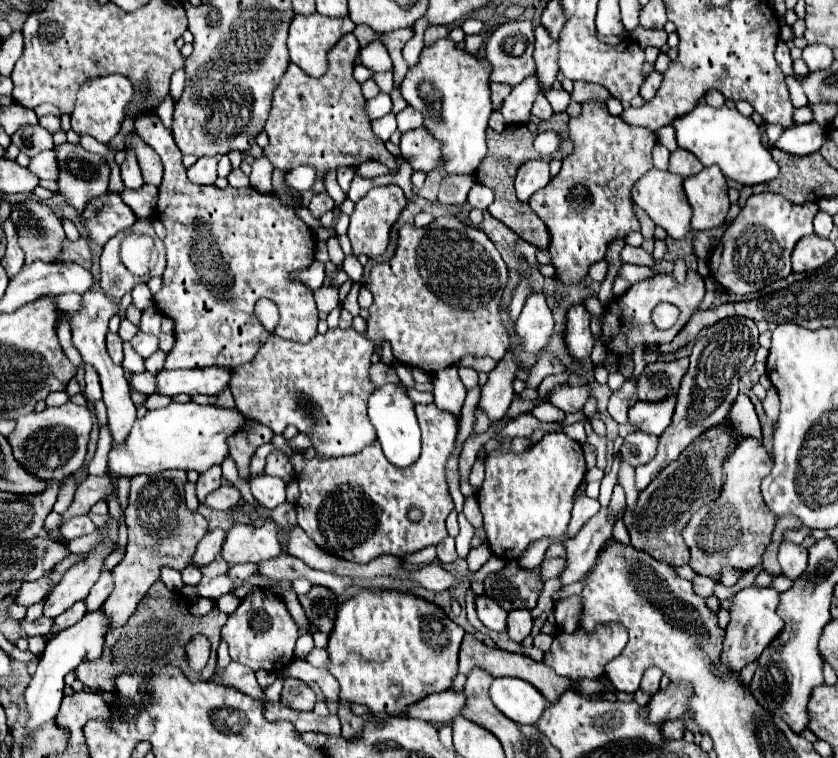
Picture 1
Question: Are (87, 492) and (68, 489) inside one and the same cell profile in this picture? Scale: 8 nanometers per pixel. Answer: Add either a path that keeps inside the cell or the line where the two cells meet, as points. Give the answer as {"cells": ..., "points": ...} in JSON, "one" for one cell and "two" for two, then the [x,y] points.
{"cells":"two","points":[[62,515],[71,506],[78,485]]}

